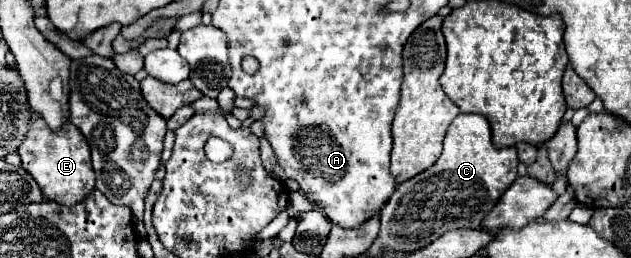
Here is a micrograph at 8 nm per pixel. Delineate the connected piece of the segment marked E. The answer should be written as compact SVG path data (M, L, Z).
M31 110L29 132L19 146L21 166L35 178L43 196L47 200L55 200L57 204L75 206L77 202L85 200L89 192L95 188L95 172L91 168L91 152L87 140L81 136L79 128L71 122L65 122L57 132L53 132L41 116Z

